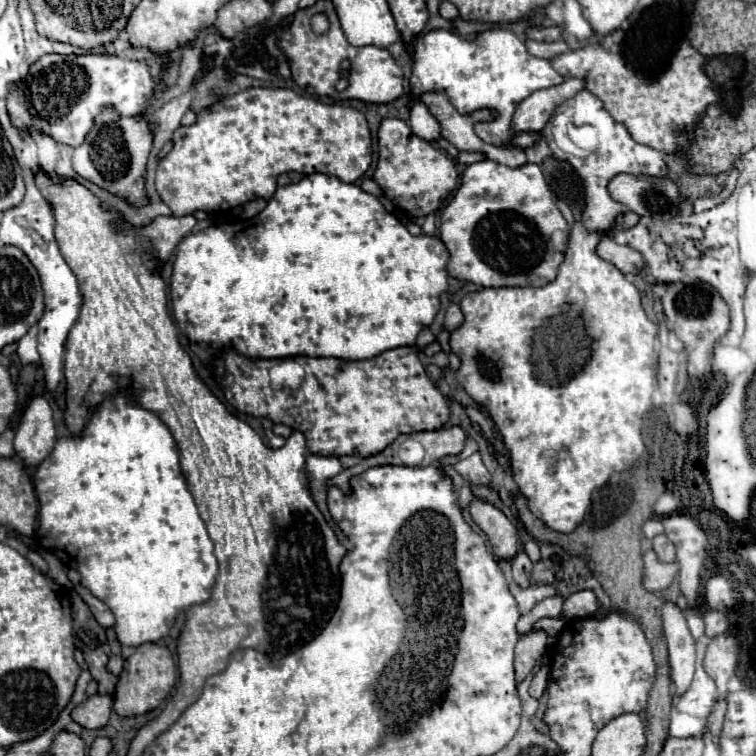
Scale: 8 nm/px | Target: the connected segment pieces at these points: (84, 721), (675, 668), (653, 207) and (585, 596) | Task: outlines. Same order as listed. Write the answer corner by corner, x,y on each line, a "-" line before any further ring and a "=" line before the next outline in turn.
94,695
72,711
72,719
80,723
84,729
100,729
108,723
112,711
110,695
=
664,603
662,607
664,617
664,635
668,641
668,663
674,681
674,693
682,695
692,681
694,675
694,639
684,619
684,611
678,609
674,603
=
620,173
608,183
608,193
614,201
626,205
636,215
652,219
670,219
680,213
684,197
670,179
=
581,590
568,596
562,607
565,619
586,619
592,617
598,608
598,601
591,590

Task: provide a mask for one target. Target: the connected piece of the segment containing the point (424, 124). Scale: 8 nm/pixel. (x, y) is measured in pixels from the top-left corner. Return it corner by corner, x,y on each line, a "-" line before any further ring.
416,103
410,109
410,127
412,127
414,135
418,135
426,141
436,141
440,137
438,121
430,115
426,105
422,105
422,103

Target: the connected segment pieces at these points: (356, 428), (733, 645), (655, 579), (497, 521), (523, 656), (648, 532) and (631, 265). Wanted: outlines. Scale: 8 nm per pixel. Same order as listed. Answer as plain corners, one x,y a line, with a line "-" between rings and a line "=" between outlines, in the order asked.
396,347
366,361
298,357
298,363
306,369
306,379
298,389
282,391
270,387
270,363
276,361
248,359
238,353
222,353
214,361
220,367
218,379
230,405
240,411
242,397
244,413
304,431
308,451
322,453
320,457
376,455
402,433
440,429
450,415
446,397
428,379
412,347
=
716,635
706,645
704,669
716,681
718,689
726,693
726,685
736,671
738,641
732,635
=
650,549
644,555
644,587
650,593
658,593
670,587
674,575
678,573
678,563
660,563
656,553
=
480,499
470,505
470,515
474,523
486,533
494,555
512,561
518,549
518,535
512,521
500,509
=
532,631
518,639
516,651
514,651
514,671
516,671
516,683
522,683
524,677
534,669
538,659
546,653
548,647
548,635
544,631
=
648,519
648,521
644,523
642,531
644,531
646,539
652,539
652,537
660,535
660,533
662,533
662,523
660,523
660,519
=
602,237
596,247
596,253
608,263
616,265
626,275
634,275
644,269
644,257
628,245
616,243
612,237

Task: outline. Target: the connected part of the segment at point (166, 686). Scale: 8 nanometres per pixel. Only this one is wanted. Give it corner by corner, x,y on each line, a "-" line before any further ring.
140,645
132,657
126,659
122,673
118,675
116,693
114,693
114,711
120,717
142,715
156,709
176,685
176,663
172,653
160,645

